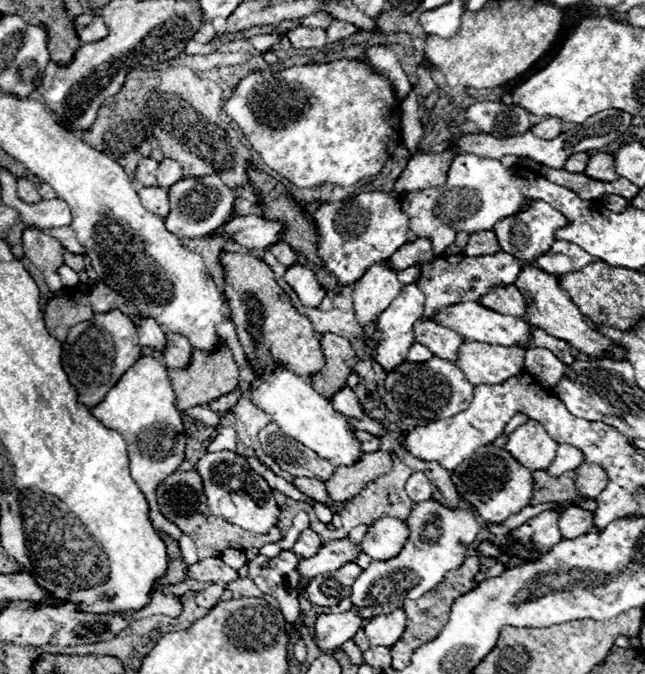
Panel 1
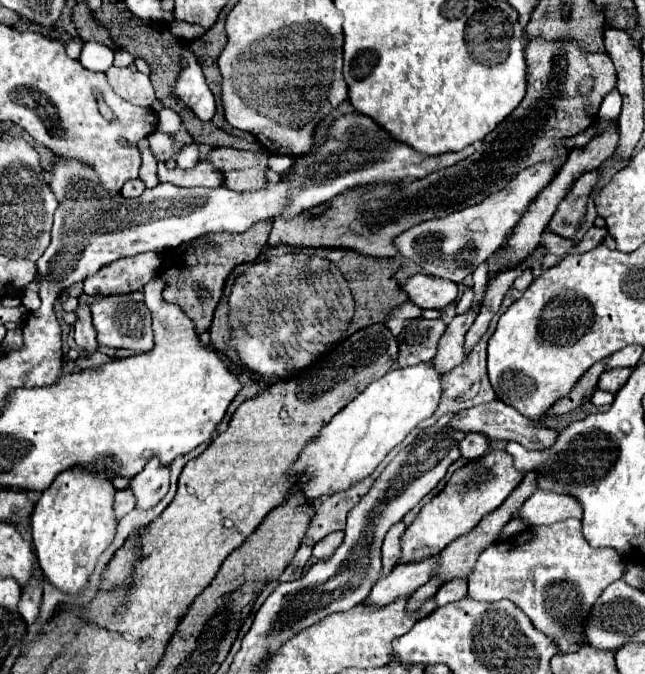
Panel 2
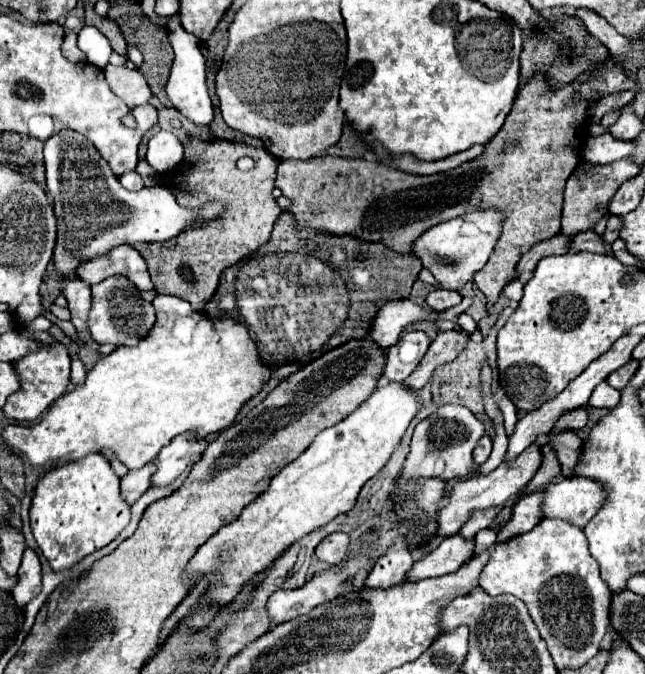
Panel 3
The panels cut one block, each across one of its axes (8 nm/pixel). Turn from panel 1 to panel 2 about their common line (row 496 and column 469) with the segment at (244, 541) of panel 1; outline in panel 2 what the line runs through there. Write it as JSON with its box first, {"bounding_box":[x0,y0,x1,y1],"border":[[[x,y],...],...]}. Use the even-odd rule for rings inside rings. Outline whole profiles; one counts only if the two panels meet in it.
{"bounding_box":[268,38,616,258],"border":[[[530,38],[526,46],[526,64],[526,96],[518,108],[484,138],[484,146],[478,146],[472,156],[450,168],[432,172],[426,178],[396,182],[396,190],[384,198],[364,200],[364,194],[372,186],[356,186],[334,196],[330,202],[304,210],[292,220],[284,220],[280,216],[274,220],[268,244],[350,248],[368,256],[394,258],[398,254],[396,246],[392,246],[394,238],[408,228],[482,202],[486,196],[500,192],[520,170],[526,170],[538,162],[554,162],[558,168],[556,172],[560,172],[570,154],[560,140],[576,136],[578,132],[586,130],[592,120],[596,120],[594,116],[598,114],[604,96],[616,88],[616,70],[608,54],[588,54],[580,48],[580,44],[570,40],[548,42]],[[586,78],[594,80],[594,90],[580,94],[578,86]]]}

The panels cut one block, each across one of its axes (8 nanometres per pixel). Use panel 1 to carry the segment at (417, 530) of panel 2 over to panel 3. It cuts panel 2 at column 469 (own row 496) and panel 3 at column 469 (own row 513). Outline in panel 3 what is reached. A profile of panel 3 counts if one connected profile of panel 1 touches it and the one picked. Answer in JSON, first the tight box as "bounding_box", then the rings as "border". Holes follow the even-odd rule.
{"bounding_box":[436,444,540,538],"border":[[[536,444],[528,446],[518,458],[514,460],[506,460],[502,462],[496,470],[492,470],[490,474],[472,474],[470,478],[458,480],[450,492],[448,504],[444,508],[440,508],[438,512],[438,528],[436,528],[436,536],[438,538],[448,538],[458,534],[458,530],[466,524],[466,520],[472,516],[472,512],[476,510],[484,510],[484,508],[492,508],[492,506],[504,506],[512,496],[516,496],[518,492],[522,492],[522,488],[532,480],[532,476],[536,474],[540,466],[540,448]]]}

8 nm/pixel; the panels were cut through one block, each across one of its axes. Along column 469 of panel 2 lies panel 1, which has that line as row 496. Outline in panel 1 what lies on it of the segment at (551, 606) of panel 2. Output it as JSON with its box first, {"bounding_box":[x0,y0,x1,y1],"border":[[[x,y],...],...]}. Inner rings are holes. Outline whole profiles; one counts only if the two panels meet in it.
{"bounding_box":[570,462,608,504],"border":[[[582,462],[576,468],[576,486],[580,494],[570,504],[576,504],[578,498],[598,498],[598,494],[606,488],[606,484],[608,484],[608,474],[604,472],[604,468],[600,468],[598,464]]]}

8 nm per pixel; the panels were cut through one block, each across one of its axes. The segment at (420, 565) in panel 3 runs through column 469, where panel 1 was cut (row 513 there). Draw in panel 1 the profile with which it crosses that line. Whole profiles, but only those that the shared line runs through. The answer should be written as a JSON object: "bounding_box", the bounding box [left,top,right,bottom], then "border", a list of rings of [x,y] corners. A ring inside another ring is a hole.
{"bounding_box":[512,510,564,552],"border":[[[544,510],[538,516],[524,522],[522,526],[514,528],[512,536],[516,540],[532,542],[536,546],[536,550],[540,550],[540,552],[548,552],[554,544],[564,540],[558,530],[558,518],[560,518],[560,512]]]}

